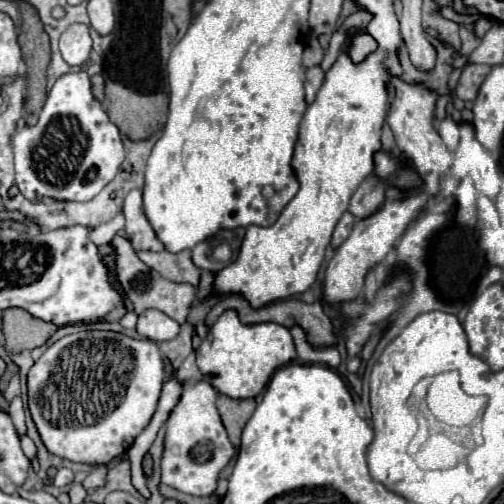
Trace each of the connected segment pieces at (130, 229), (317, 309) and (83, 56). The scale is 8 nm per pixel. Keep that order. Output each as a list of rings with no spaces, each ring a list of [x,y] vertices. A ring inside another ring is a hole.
[[[132,190],[126,196],[124,214],[126,214],[126,234],[136,252],[140,252],[140,250],[162,252],[164,250],[164,244],[154,234],[150,222],[146,220],[144,210],[142,210],[142,192],[140,190]]]
[[[230,294],[230,296],[222,298],[220,302],[216,302],[216,304],[212,306],[212,310],[208,312],[208,316],[204,318],[204,324],[206,324],[206,326],[212,326],[212,324],[218,320],[218,316],[220,316],[224,310],[230,310],[230,308],[238,312],[238,316],[240,316],[240,320],[242,320],[244,324],[276,322],[276,324],[282,324],[282,326],[286,326],[286,328],[292,328],[294,324],[300,324],[300,326],[304,328],[304,332],[308,334],[308,342],[310,342],[312,346],[324,346],[324,348],[326,348],[326,346],[332,346],[332,344],[336,342],[336,336],[334,336],[334,332],[332,332],[332,322],[330,322],[330,318],[326,316],[326,312],[324,312],[324,308],[322,308],[320,302],[304,304],[304,302],[296,300],[296,298],[290,298],[290,300],[272,302],[272,304],[268,304],[268,306],[262,306],[262,308],[252,308],[242,296]]]
[[[72,24],[60,36],[60,52],[62,58],[70,66],[82,66],[92,50],[92,38],[86,24]]]

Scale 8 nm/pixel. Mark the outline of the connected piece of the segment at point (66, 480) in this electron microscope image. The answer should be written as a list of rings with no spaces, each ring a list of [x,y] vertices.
[[[60,468],[58,474],[56,474],[56,478],[54,478],[54,486],[66,488],[66,486],[72,484],[72,480],[74,480],[74,472],[68,470],[68,468]]]

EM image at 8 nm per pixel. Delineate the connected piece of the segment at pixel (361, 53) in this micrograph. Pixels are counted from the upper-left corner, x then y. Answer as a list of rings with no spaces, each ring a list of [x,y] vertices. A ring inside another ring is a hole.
[[[356,34],[348,46],[348,52],[354,62],[362,62],[374,50],[376,50],[376,40],[372,40],[372,36],[368,34]]]

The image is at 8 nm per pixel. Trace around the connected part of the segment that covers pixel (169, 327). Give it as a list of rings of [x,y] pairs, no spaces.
[[[150,308],[150,310],[144,310],[138,316],[136,330],[138,330],[138,334],[142,338],[160,342],[160,340],[172,340],[172,338],[176,338],[178,332],[180,332],[180,324],[176,320],[172,320],[170,316],[166,316],[164,312]]]

